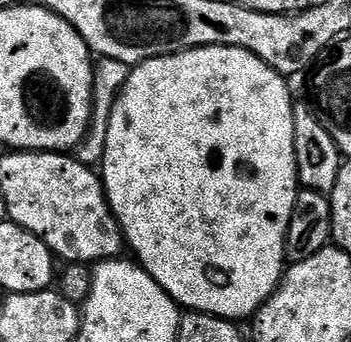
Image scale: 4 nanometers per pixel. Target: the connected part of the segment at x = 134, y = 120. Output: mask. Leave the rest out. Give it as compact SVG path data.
M198 46L192 50L182 50L176 54L169 56L161 56L160 58L146 58L144 62L140 62L138 66L132 69L131 75L127 77L127 82L123 86L122 92L119 93L119 99L115 102L115 107L111 113L111 127L107 133L107 143L105 144L105 156L101 163L101 177L103 179L103 191L107 193L107 202L111 205L111 210L115 214L115 218L119 221L119 226L123 230L123 237L129 250L132 250L134 257L145 272L149 272L149 276L153 276L153 280L157 280L157 284L161 284L161 288L165 288L165 292L169 292L169 296L184 311L194 312L196 314L212 314L218 318L230 318L232 320L240 320L239 318L254 319L259 310L269 301L275 294L275 289L279 287L283 281L285 273L285 263L287 262L287 233L289 232L289 220L293 220L293 204L297 204L297 196L300 192L299 173L297 172L297 156L295 155L295 145L293 144L293 116L295 115L295 102L291 98L291 90L287 87L288 79L277 73L273 68L269 68L269 64L265 64L253 52L242 50L236 46Z

